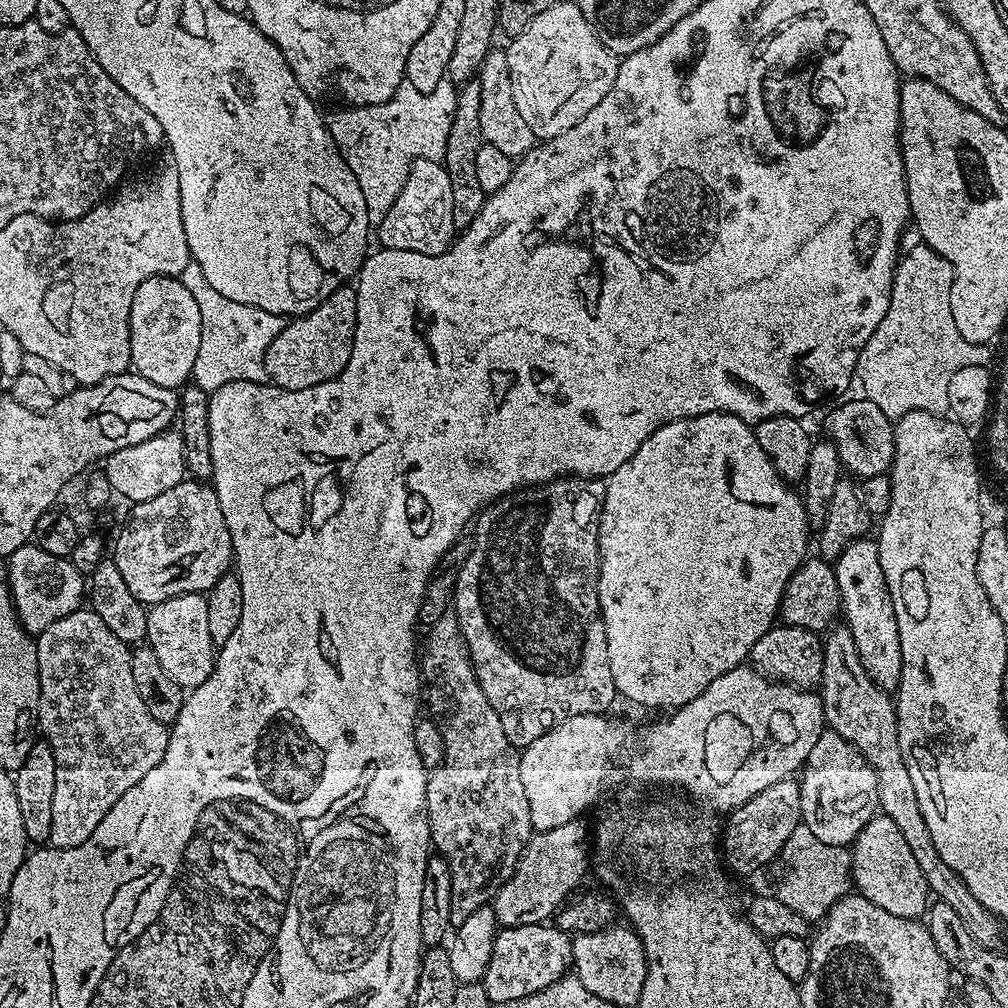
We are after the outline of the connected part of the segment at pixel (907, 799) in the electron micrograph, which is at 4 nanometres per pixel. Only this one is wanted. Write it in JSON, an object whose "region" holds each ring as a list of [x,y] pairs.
{"region":[[[847,626],[829,628],[823,641],[822,678],[818,685],[818,695],[824,707],[825,725],[842,738],[846,738],[846,742],[855,746],[868,760],[878,782],[879,811],[888,816],[899,830],[902,830],[902,835],[906,838],[906,843],[910,846],[915,861],[922,868],[929,893],[936,895],[937,892],[940,895],[937,896],[939,903],[951,906],[954,914],[958,914],[958,918],[962,918],[966,930],[970,930],[974,942],[978,942],[984,948],[999,949],[1001,947],[999,945],[1001,921],[993,912],[986,910],[986,906],[982,906],[982,902],[978,902],[978,898],[974,898],[974,894],[970,894],[966,882],[962,882],[962,878],[958,878],[958,874],[954,874],[954,870],[950,870],[950,866],[946,866],[946,862],[942,862],[942,858],[934,846],[934,838],[930,838],[930,830],[926,830],[926,814],[918,806],[918,794],[914,794],[914,782],[910,782],[910,770],[906,770],[906,762],[902,758],[902,746],[898,746],[898,722],[893,697],[885,689],[879,688],[870,678],[870,674],[866,674],[866,666],[862,666],[862,658],[858,658],[858,646],[854,646],[854,634],[850,634]]]}

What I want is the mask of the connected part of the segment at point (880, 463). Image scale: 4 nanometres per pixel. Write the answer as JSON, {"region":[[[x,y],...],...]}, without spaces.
{"region":[[[863,398],[848,400],[840,404],[824,420],[827,439],[831,440],[834,450],[838,452],[840,467],[845,473],[856,478],[887,473],[892,467],[894,458],[894,434],[896,429],[893,421],[888,419],[874,402]]]}

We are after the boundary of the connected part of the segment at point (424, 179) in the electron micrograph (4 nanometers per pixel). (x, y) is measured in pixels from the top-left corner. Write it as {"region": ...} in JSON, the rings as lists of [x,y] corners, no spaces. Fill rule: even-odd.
{"region":[[[416,160],[412,163],[402,194],[390,206],[386,218],[378,226],[379,247],[410,250],[414,254],[437,256],[452,245],[458,229],[454,222],[454,194],[450,190],[450,174],[438,160]]]}

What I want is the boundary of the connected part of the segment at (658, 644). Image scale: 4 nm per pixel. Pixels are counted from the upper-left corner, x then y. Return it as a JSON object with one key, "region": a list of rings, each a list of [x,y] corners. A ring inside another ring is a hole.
{"region":[[[711,412],[701,416],[691,416],[685,420],[675,420],[658,430],[654,430],[654,434],[650,434],[650,438],[646,438],[646,442],[642,442],[642,446],[638,446],[638,450],[634,450],[632,457],[626,462],[622,462],[622,466],[618,466],[618,470],[614,470],[612,476],[607,477],[604,486],[604,499],[600,506],[600,577],[598,578],[598,598],[600,599],[600,616],[604,619],[604,625],[606,626],[606,650],[610,654],[610,674],[614,674],[614,686],[617,693],[623,699],[625,696],[626,699],[633,700],[634,703],[641,704],[644,708],[668,708],[667,710],[675,710],[681,708],[686,702],[698,698],[698,694],[702,694],[706,690],[706,686],[710,686],[710,682],[714,682],[714,678],[718,678],[730,670],[741,667],[751,657],[754,642],[758,642],[758,638],[762,638],[762,634],[766,634],[769,628],[777,623],[782,594],[786,590],[786,582],[792,577],[794,570],[798,570],[809,555],[808,532],[810,533],[810,525],[808,522],[808,511],[804,508],[801,493],[797,489],[795,492],[792,488],[795,487],[786,486],[786,481],[780,477],[778,470],[774,470],[772,460],[766,454],[766,450],[762,450],[762,446],[758,446],[758,438],[756,437],[753,425],[749,424],[746,420],[739,420],[737,416],[732,416],[728,412]]]}

